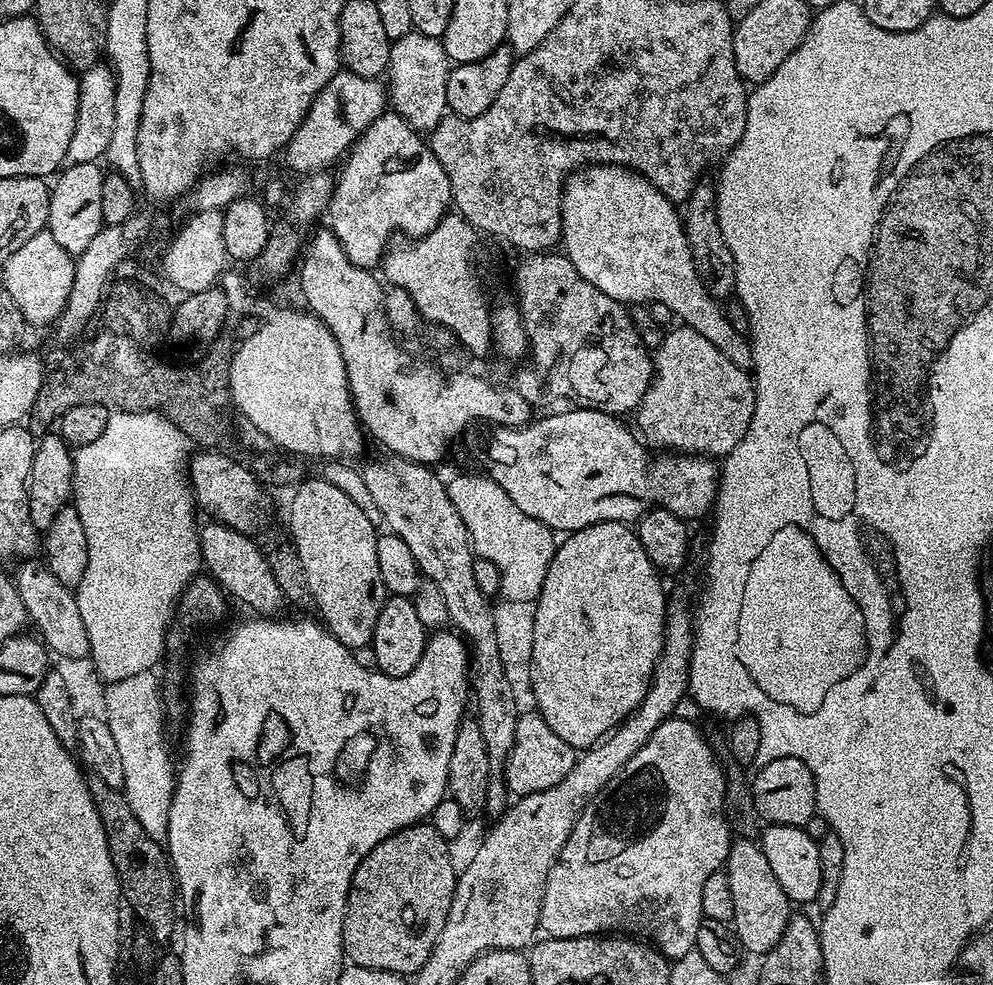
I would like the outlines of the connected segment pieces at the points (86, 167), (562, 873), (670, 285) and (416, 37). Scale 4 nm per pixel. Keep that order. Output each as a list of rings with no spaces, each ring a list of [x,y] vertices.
[[[96,162],[68,164],[55,177],[56,185],[54,183],[51,185],[48,194],[46,231],[54,238],[54,242],[58,242],[58,246],[62,246],[62,250],[69,252],[73,258],[78,257],[81,252],[86,250],[86,246],[93,241],[100,228],[105,226],[102,218],[102,182],[105,173],[100,172],[100,166]]]
[[[669,718],[663,720],[650,734],[650,738],[632,758],[602,786],[600,790],[588,802],[577,816],[574,826],[570,830],[570,838],[562,846],[560,855],[556,857],[552,869],[546,878],[546,894],[542,898],[542,910],[540,911],[540,928],[549,937],[561,940],[562,938],[578,938],[579,936],[603,936],[605,934],[627,934],[632,938],[639,938],[647,942],[668,957],[669,961],[675,961],[688,951],[695,949],[698,938],[698,926],[701,920],[705,919],[702,910],[702,886],[710,874],[721,871],[728,859],[728,851],[732,848],[734,839],[726,818],[724,817],[724,793],[726,791],[726,772],[716,761],[710,745],[704,741],[704,736],[699,732],[697,725],[687,718]]]
[[[590,164],[583,168],[577,168],[575,172],[565,179],[564,189],[560,191],[560,239],[562,241],[563,255],[567,256],[572,265],[576,267],[578,274],[582,278],[586,278],[586,282],[598,286],[598,290],[602,290],[602,294],[614,298],[618,303],[625,306],[649,306],[654,303],[662,303],[672,312],[673,317],[681,325],[698,330],[698,334],[702,334],[702,338],[706,338],[706,342],[710,342],[718,351],[726,354],[726,358],[730,358],[730,362],[734,362],[734,366],[745,370],[751,369],[752,345],[749,337],[745,333],[743,336],[740,333],[743,331],[728,320],[728,313],[722,307],[721,301],[710,295],[702,286],[702,282],[694,270],[690,246],[686,242],[686,234],[684,233],[684,221],[677,205],[673,201],[667,200],[646,178],[642,178],[637,172],[631,172],[628,168],[623,168],[617,164]]]
[[[411,30],[405,36],[393,39],[386,73],[391,111],[397,112],[416,132],[431,132],[448,112],[446,78],[449,71],[448,55],[437,37],[424,36],[418,31]]]

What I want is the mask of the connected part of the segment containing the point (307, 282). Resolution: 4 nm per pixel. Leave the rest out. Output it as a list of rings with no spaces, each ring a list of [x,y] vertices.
[[[324,226],[311,233],[310,239],[303,247],[302,259],[298,264],[300,270],[300,292],[304,295],[307,307],[313,316],[319,316],[321,322],[327,325],[338,342],[339,353],[344,354],[344,348],[356,348],[356,344],[368,344],[368,324],[376,320],[376,311],[382,307],[381,301],[376,300],[376,280],[373,273],[366,268],[354,266],[350,258],[342,250],[338,238],[331,228]]]

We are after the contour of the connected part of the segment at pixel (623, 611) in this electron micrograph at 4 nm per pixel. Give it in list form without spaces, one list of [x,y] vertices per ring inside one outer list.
[[[598,522],[594,526],[586,526],[577,532],[567,533],[564,540],[555,545],[552,561],[546,570],[546,578],[542,582],[540,597],[535,600],[536,613],[534,614],[533,652],[531,663],[532,696],[536,699],[535,711],[566,742],[571,748],[587,750],[598,743],[605,734],[619,726],[635,708],[640,705],[642,698],[648,692],[648,685],[652,682],[652,671],[656,669],[656,663],[660,653],[664,651],[664,623],[668,613],[668,600],[664,596],[664,588],[660,585],[661,573],[646,558],[646,550],[642,550],[642,542],[638,542],[635,531],[629,525],[618,522]]]

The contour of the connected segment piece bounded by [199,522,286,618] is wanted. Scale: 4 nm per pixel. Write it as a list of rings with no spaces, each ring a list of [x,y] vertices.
[[[208,522],[208,525],[199,529],[200,559],[203,567],[208,568],[207,575],[220,585],[229,597],[232,596],[240,604],[253,608],[253,613],[268,618],[280,607],[285,607],[286,601],[274,574],[268,565],[265,549],[260,549],[252,541],[253,537],[247,532],[239,532],[225,524]]]

